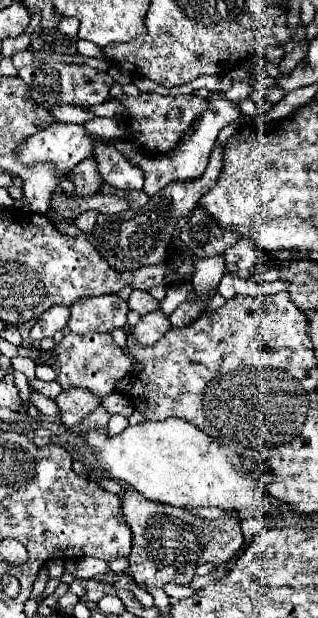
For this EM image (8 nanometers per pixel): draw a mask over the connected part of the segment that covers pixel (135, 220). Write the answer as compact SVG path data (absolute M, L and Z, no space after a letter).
M216 142L210 154L208 168L198 180L188 184L172 182L164 186L160 192L156 192L156 196L152 196L148 204L138 210L126 210L120 214L102 214L92 232L96 238L98 252L106 258L106 262L114 270L120 270L120 266L150 266L150 264L160 264L160 260L166 260L178 218L188 216L192 208L196 208L196 200L200 200L200 196L204 196L216 184L222 164L224 164L224 146Z

